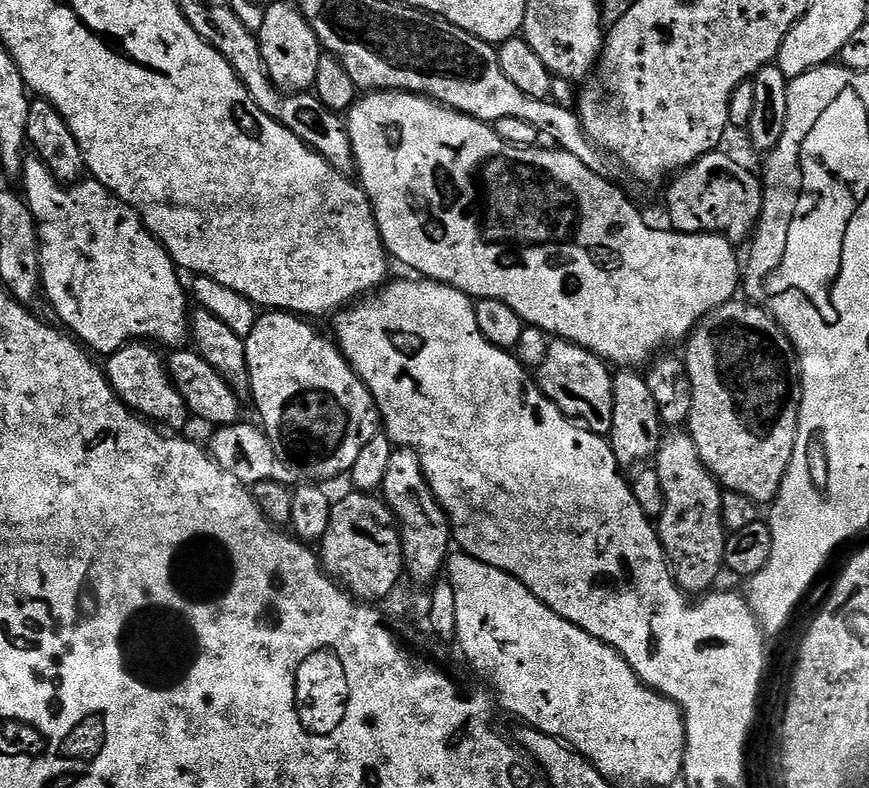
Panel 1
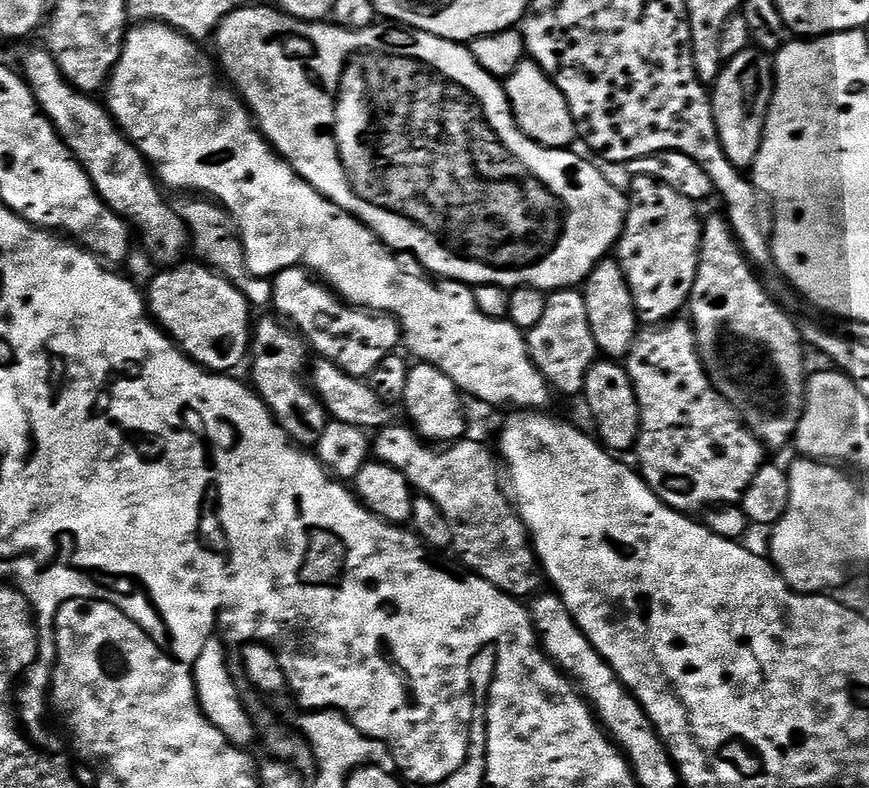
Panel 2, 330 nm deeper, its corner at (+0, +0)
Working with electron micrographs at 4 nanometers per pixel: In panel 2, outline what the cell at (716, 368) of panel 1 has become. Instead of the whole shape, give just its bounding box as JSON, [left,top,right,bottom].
[686,215,806,449]

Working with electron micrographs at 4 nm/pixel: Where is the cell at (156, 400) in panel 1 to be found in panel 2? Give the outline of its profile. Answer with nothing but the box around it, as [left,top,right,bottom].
[146,262,254,374]

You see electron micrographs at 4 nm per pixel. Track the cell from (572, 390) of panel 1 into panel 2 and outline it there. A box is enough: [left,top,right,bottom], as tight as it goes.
[526,288,598,397]

